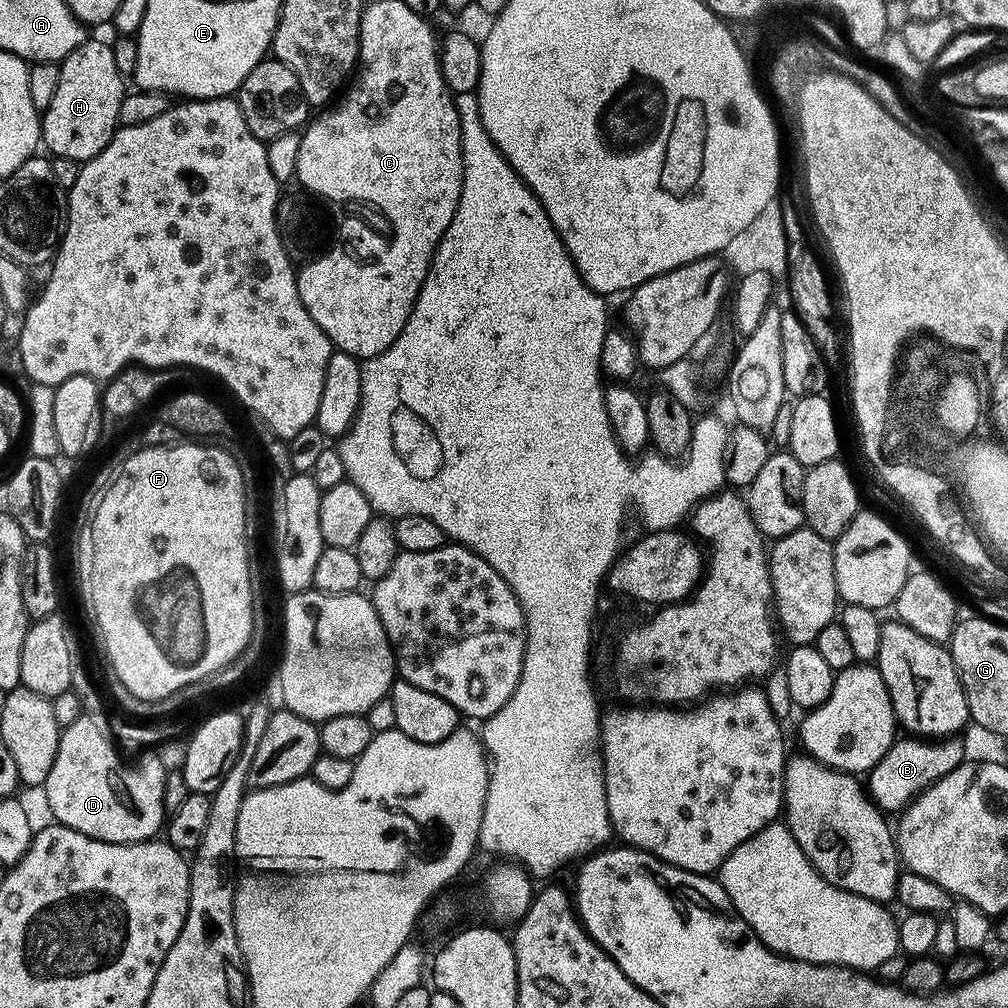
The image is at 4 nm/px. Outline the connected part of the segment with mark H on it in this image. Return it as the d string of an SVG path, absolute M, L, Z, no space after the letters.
M92 38L85 39L81 48L67 56L59 69L57 93L42 116L42 144L52 151L53 157L87 162L110 146L121 127L120 111L124 108L126 80L118 74L113 45Z

